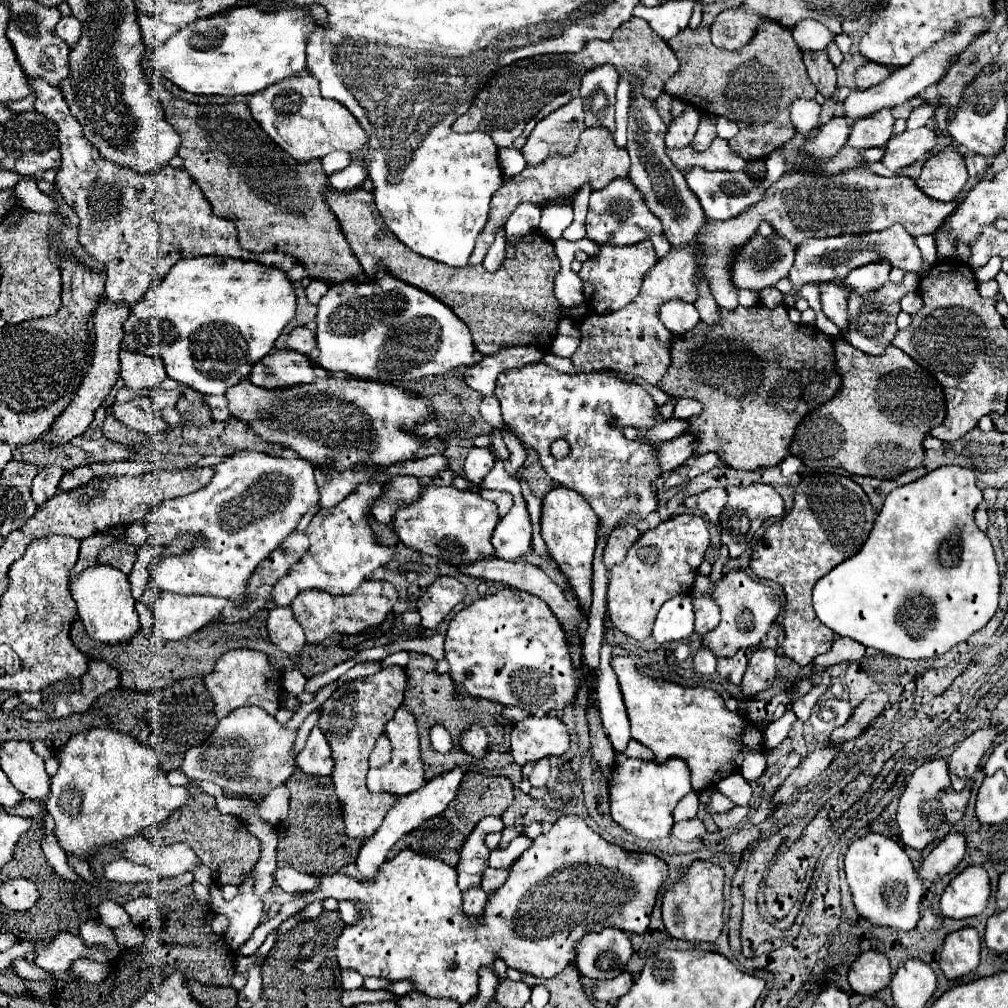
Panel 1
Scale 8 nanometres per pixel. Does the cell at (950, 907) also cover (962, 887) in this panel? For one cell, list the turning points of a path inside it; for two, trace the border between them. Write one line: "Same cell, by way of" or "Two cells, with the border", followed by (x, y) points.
Same cell, by way of (956, 898)

